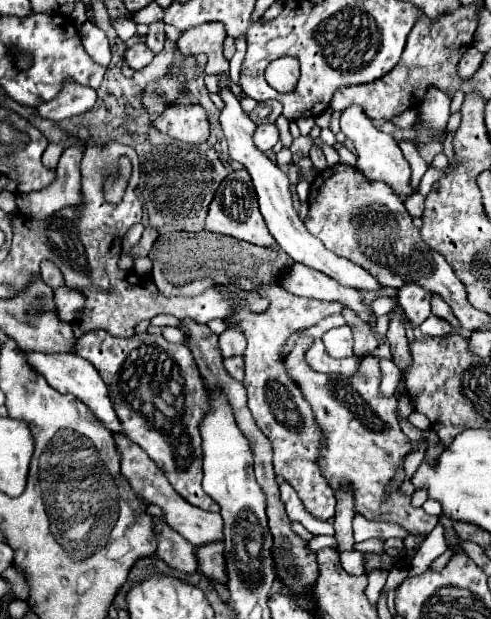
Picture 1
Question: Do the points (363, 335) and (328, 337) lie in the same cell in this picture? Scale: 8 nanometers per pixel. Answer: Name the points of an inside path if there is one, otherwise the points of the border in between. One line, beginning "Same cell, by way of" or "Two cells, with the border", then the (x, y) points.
Two cells, with the border (346, 325), (352, 330), (353, 333), (353, 348), (355, 351), (355, 356)

